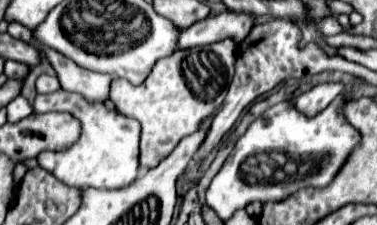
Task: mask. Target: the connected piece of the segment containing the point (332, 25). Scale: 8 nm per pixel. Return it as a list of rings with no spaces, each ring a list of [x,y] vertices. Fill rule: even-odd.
[[[326,17],[326,19],[322,19],[320,23],[318,23],[318,27],[320,27],[320,31],[324,33],[324,35],[338,35],[338,33],[344,33],[344,31],[350,31],[350,25],[348,27],[342,27],[338,21],[336,21],[336,17]]]

